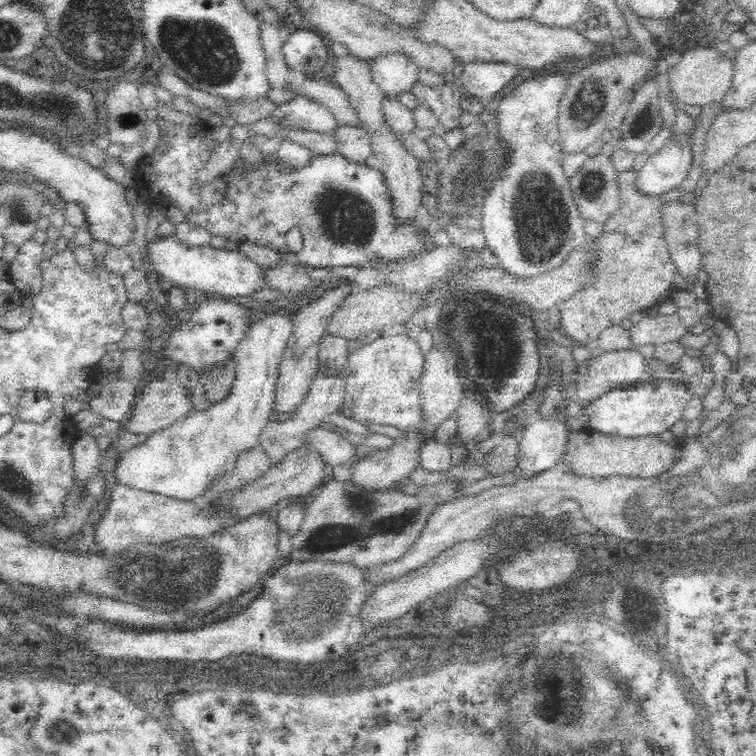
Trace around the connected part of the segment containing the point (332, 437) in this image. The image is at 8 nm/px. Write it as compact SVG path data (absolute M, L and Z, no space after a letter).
M327 425L314 426L304 436L304 447L306 451L318 454L322 462L334 467L345 464L350 467L352 462L352 448L354 445L343 439L340 435L329 430Z

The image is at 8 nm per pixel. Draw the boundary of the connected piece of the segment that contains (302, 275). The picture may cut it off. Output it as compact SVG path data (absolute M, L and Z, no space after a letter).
M280 263L265 272L265 279L268 287L280 290L284 297L312 291L316 284L308 274L306 266L298 263Z

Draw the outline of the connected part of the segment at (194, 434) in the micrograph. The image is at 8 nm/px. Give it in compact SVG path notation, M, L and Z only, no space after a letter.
M267 313L257 317L232 354L234 380L230 384L228 395L218 402L212 402L207 410L188 410L172 426L150 432L144 442L121 452L120 458L114 462L115 484L181 501L199 501L210 487L214 487L222 477L234 470L241 454L259 444L260 433L269 422L270 413L275 405L279 364L290 332L290 317L278 313Z

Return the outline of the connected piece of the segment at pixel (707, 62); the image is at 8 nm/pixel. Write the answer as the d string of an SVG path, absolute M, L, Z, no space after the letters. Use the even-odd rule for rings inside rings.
M690 46L690 50L683 53L675 67L669 71L669 82L671 90L675 92L680 103L704 106L723 100L728 92L733 77L732 58L726 57L724 53L717 51L714 46L699 47Z

